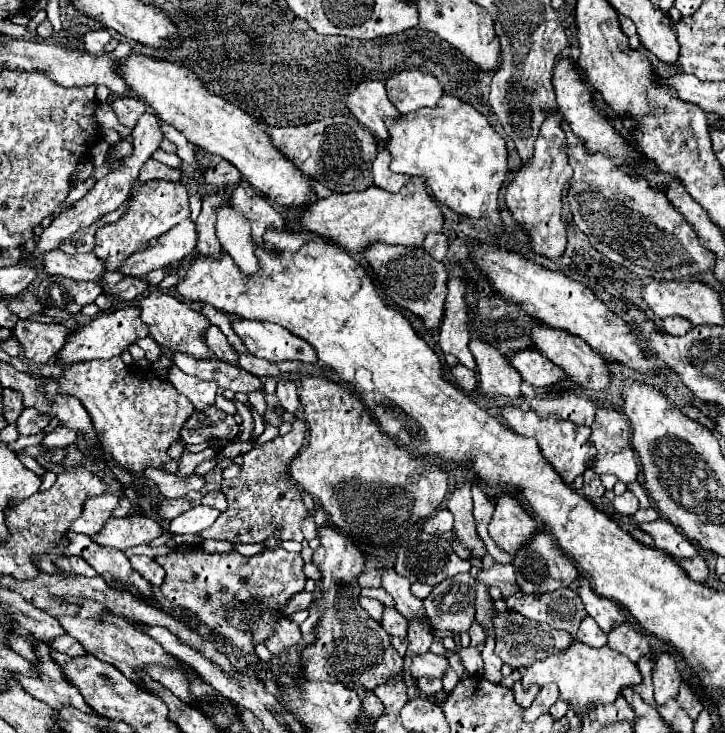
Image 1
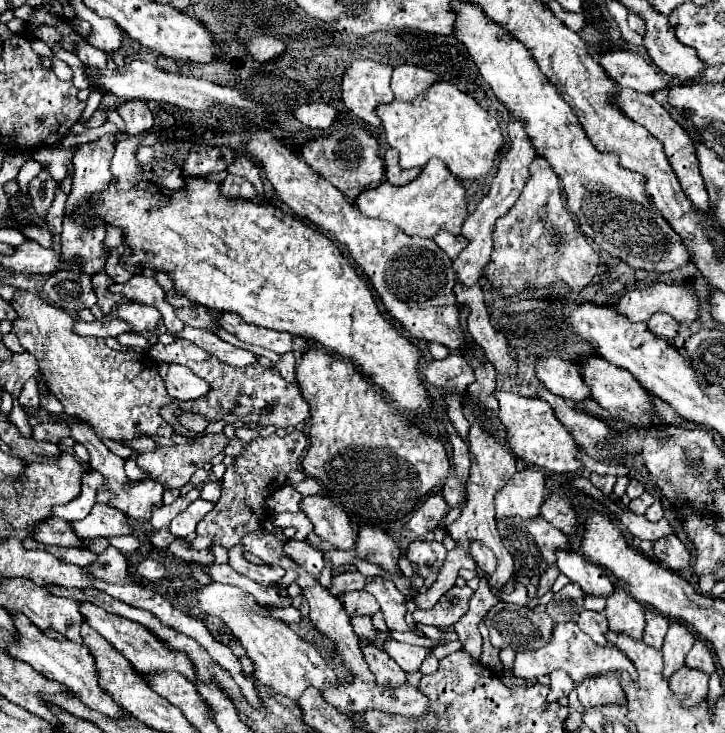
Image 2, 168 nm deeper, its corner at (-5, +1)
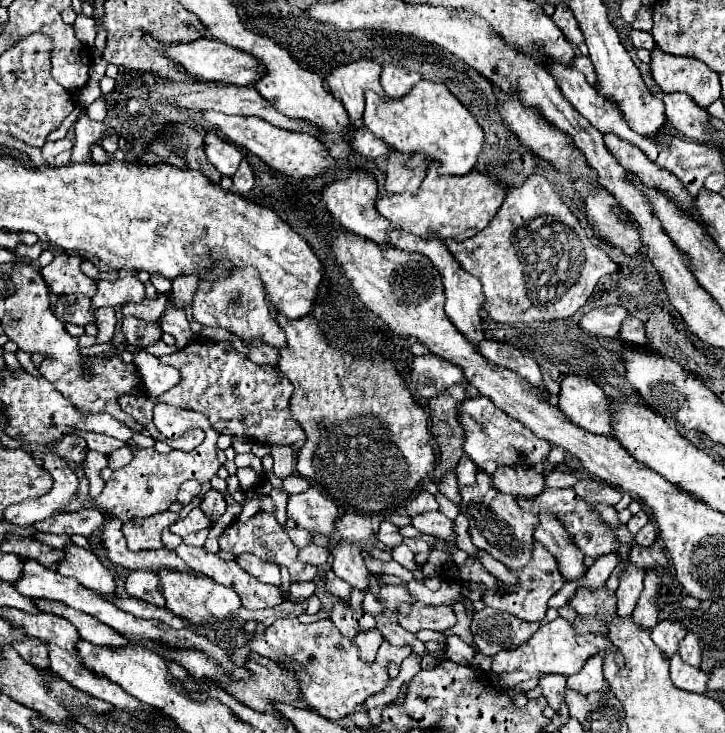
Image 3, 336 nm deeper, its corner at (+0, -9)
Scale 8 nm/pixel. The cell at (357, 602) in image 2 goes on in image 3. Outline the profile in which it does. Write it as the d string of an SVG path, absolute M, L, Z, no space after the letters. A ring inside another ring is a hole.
M331 570L325 572L323 578L325 578L325 588L327 588L333 596L339 596L339 598L349 600L349 596L351 596L351 586L349 586L347 582L341 582L341 578L337 578Z

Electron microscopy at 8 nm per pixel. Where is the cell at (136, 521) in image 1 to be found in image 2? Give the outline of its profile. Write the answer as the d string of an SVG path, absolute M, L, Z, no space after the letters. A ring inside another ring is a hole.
M94 504L92 512L78 522L72 522L72 528L84 540L94 538L114 538L114 536L130 536L132 524L130 518L106 504Z

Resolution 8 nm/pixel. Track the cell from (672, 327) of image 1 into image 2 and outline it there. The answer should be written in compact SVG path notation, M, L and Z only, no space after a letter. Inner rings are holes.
M658 312L658 314L654 314L654 316L648 320L648 330L654 332L656 336L660 336L660 338L672 340L672 338L678 334L678 330L680 330L680 322L674 320L674 318L670 318L668 314Z

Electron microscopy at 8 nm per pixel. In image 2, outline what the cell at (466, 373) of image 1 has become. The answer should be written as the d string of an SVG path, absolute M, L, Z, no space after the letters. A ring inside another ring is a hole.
M450 354L446 360L434 360L426 368L426 380L442 388L448 404L448 417L459 433L458 436L468 444L470 422L464 417L461 396L466 386L476 380L474 370L462 356Z

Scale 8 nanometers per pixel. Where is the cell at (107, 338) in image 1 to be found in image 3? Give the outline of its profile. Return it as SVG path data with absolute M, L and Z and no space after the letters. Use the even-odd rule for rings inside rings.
M157 294L155 300L145 298L145 304L127 302L123 306L123 316L137 316L137 318L143 318L147 322L157 322L157 318L163 314L165 308L167 308L167 296L165 294Z

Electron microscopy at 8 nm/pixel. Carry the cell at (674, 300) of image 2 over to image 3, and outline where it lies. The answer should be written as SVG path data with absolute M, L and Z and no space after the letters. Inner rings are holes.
M603 306L603 308L595 308L587 314L581 316L579 320L579 328L585 334L591 336L599 336L599 338L615 338L619 334L621 322L627 318L627 310L623 306Z

